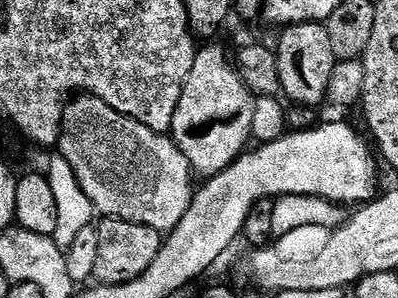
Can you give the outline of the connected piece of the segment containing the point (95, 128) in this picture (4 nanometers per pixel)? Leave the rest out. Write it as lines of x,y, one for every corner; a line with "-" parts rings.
76,95
69,101
72,102
65,107
64,118
60,121
58,153
66,159
66,163
70,163
70,168
82,191
86,191
86,199
90,199
93,210
101,218
144,224
161,235
171,233
174,227
178,227
178,223
182,223
182,215
186,215
194,192
192,164
186,159
186,155
182,155
176,142
171,136
156,133
141,121
122,115
97,97

